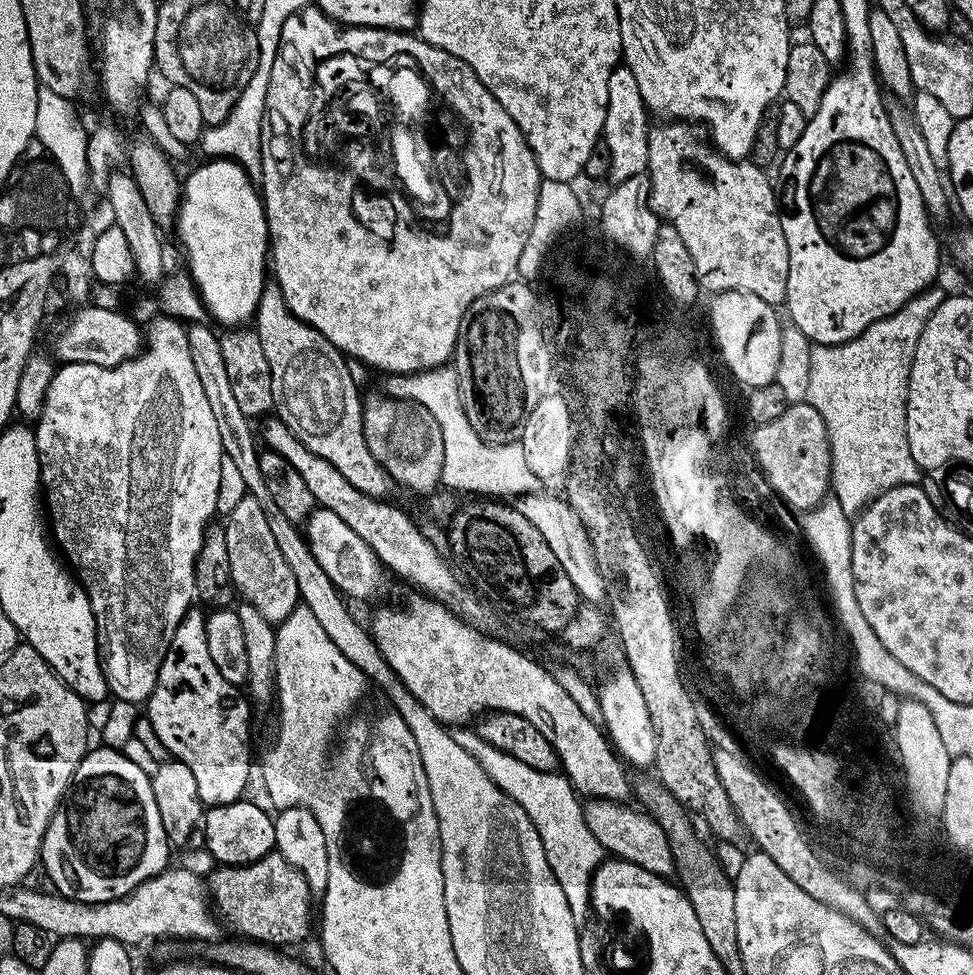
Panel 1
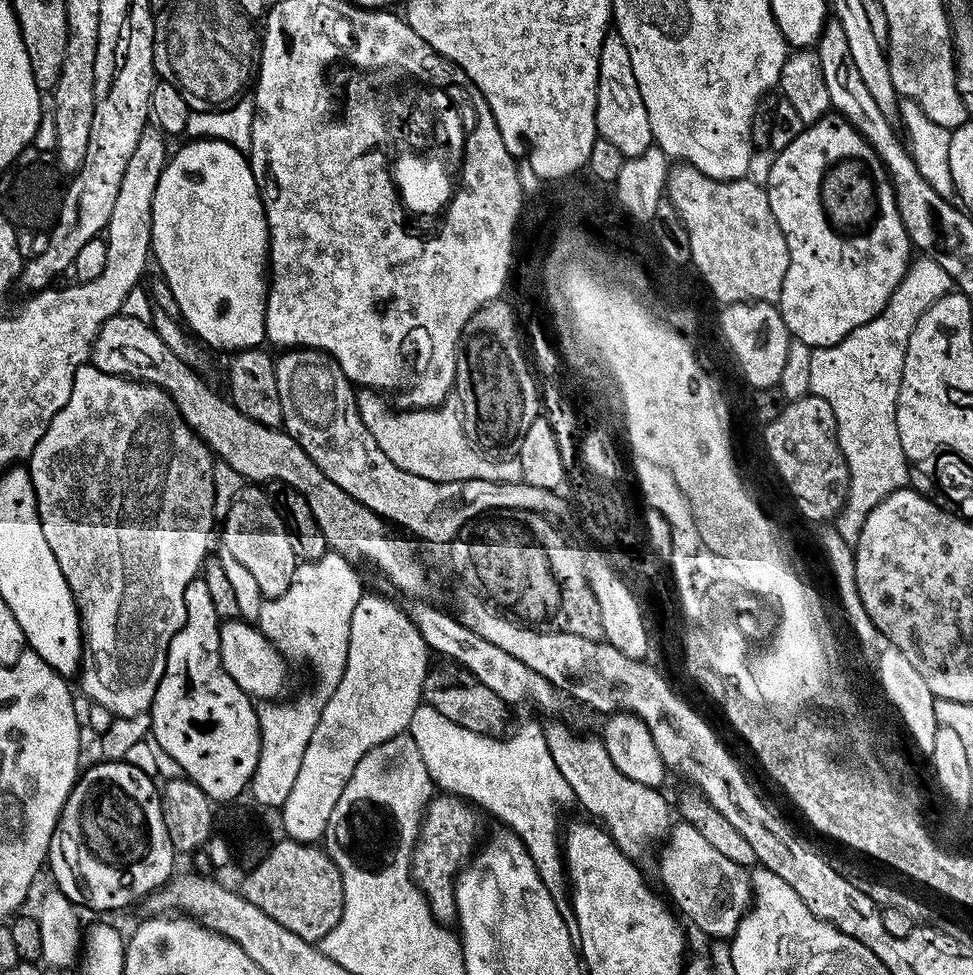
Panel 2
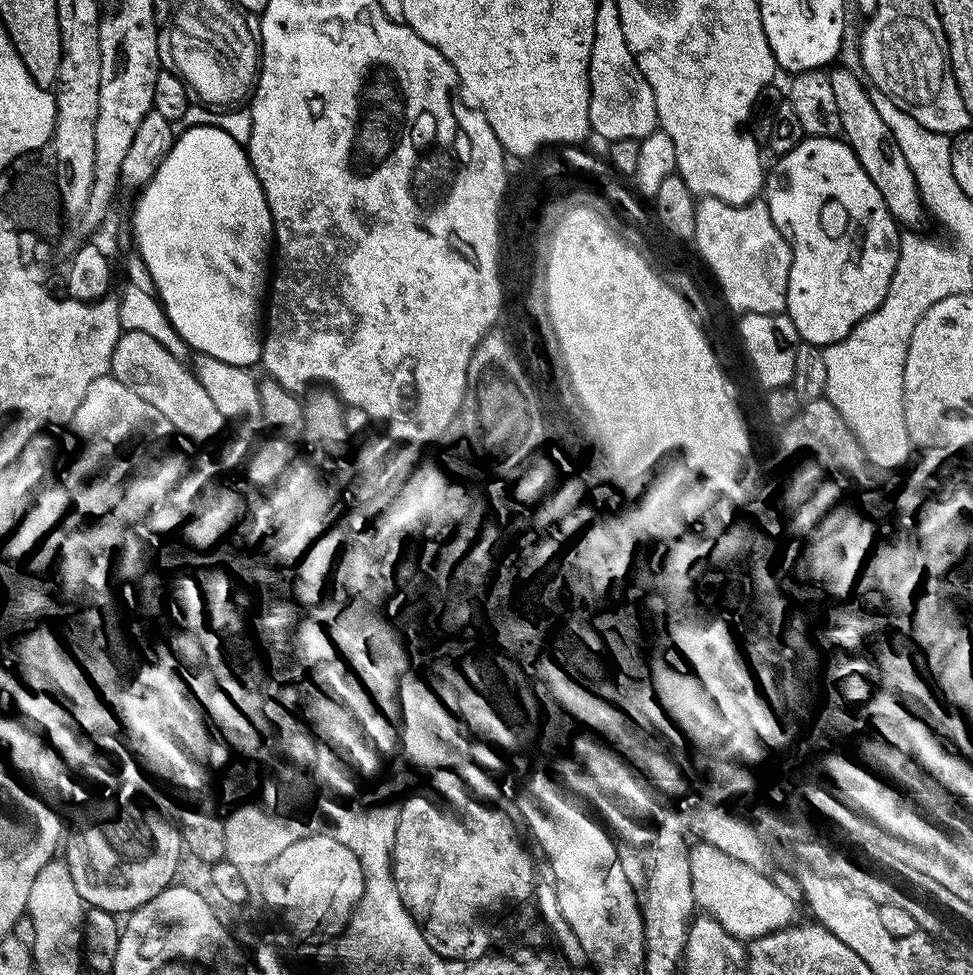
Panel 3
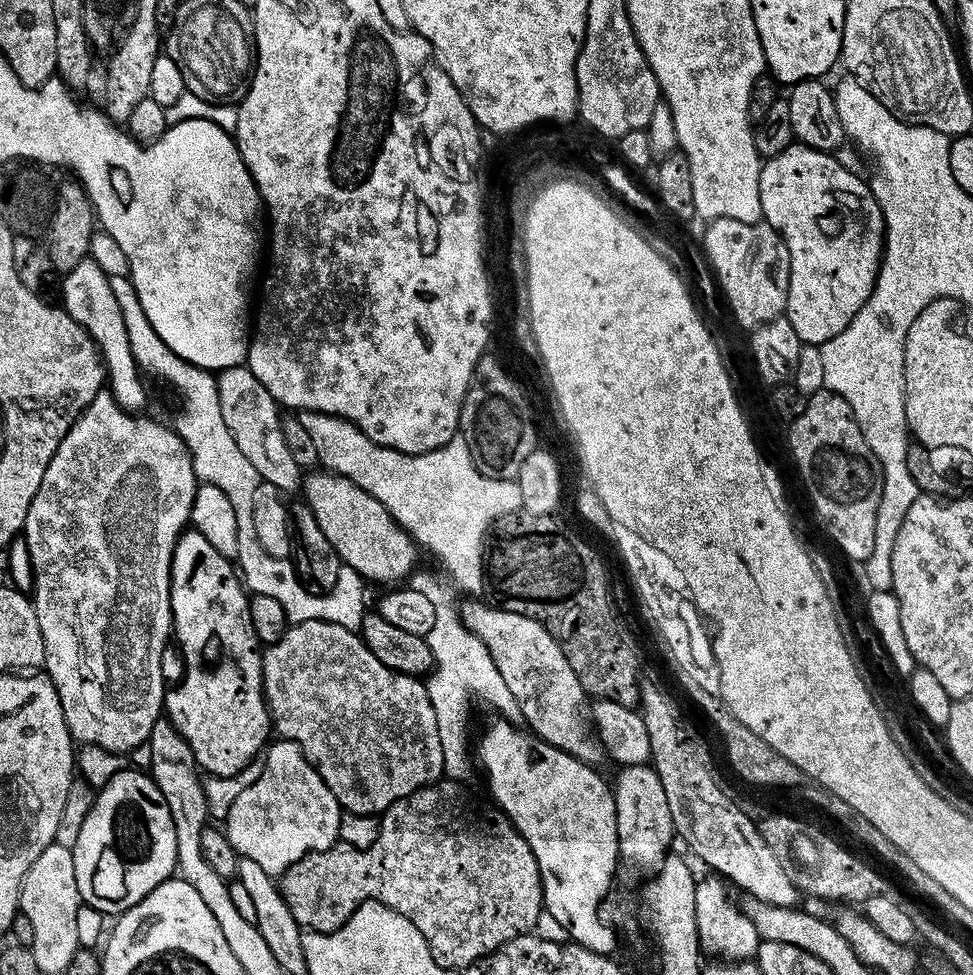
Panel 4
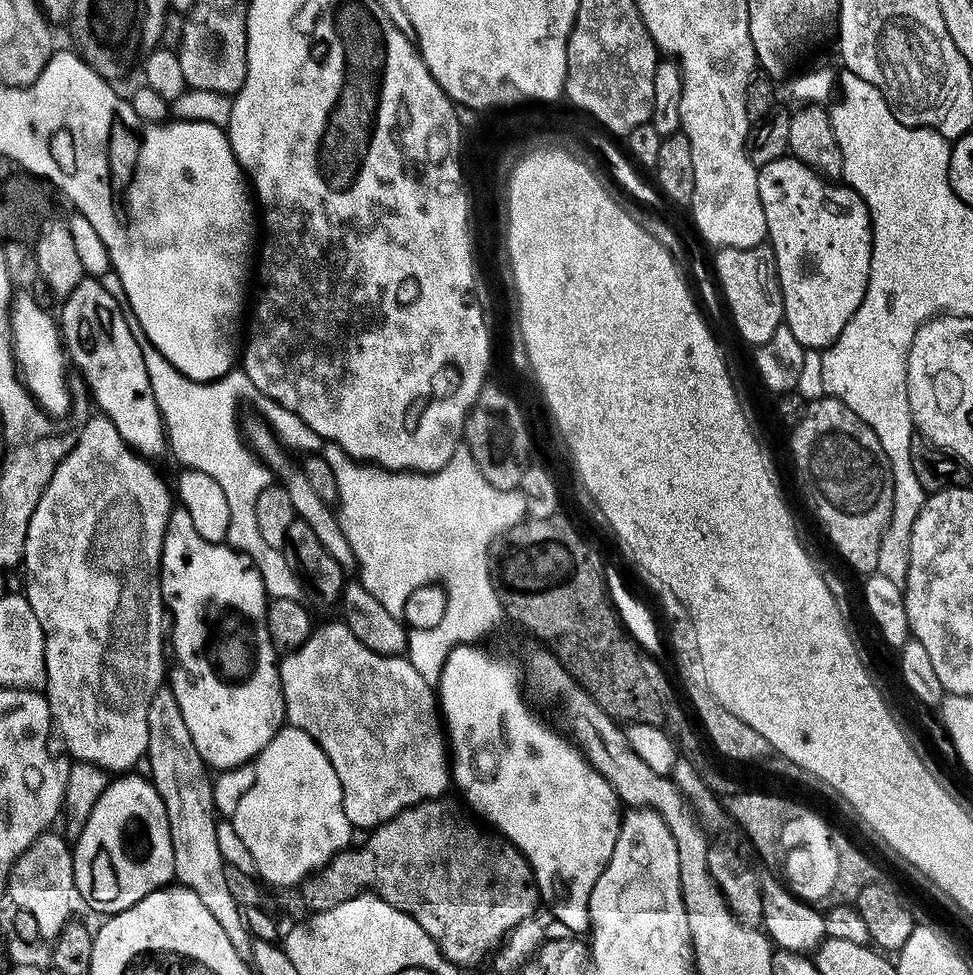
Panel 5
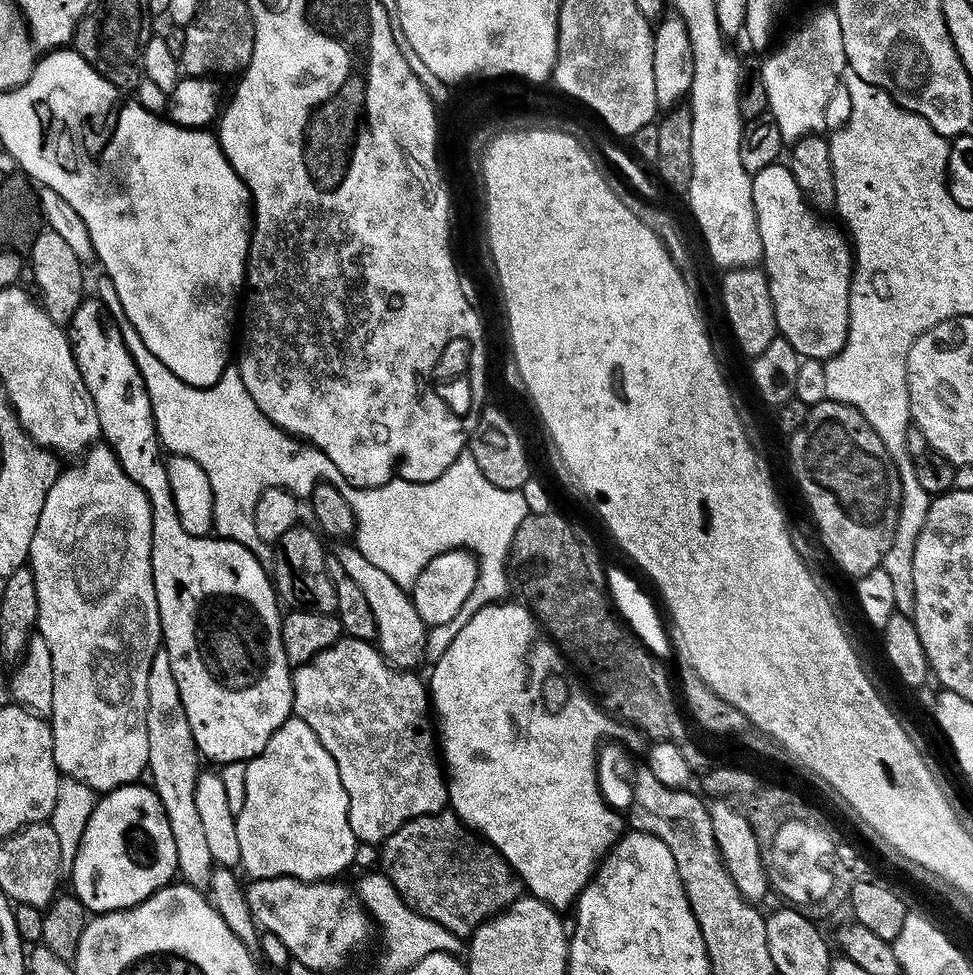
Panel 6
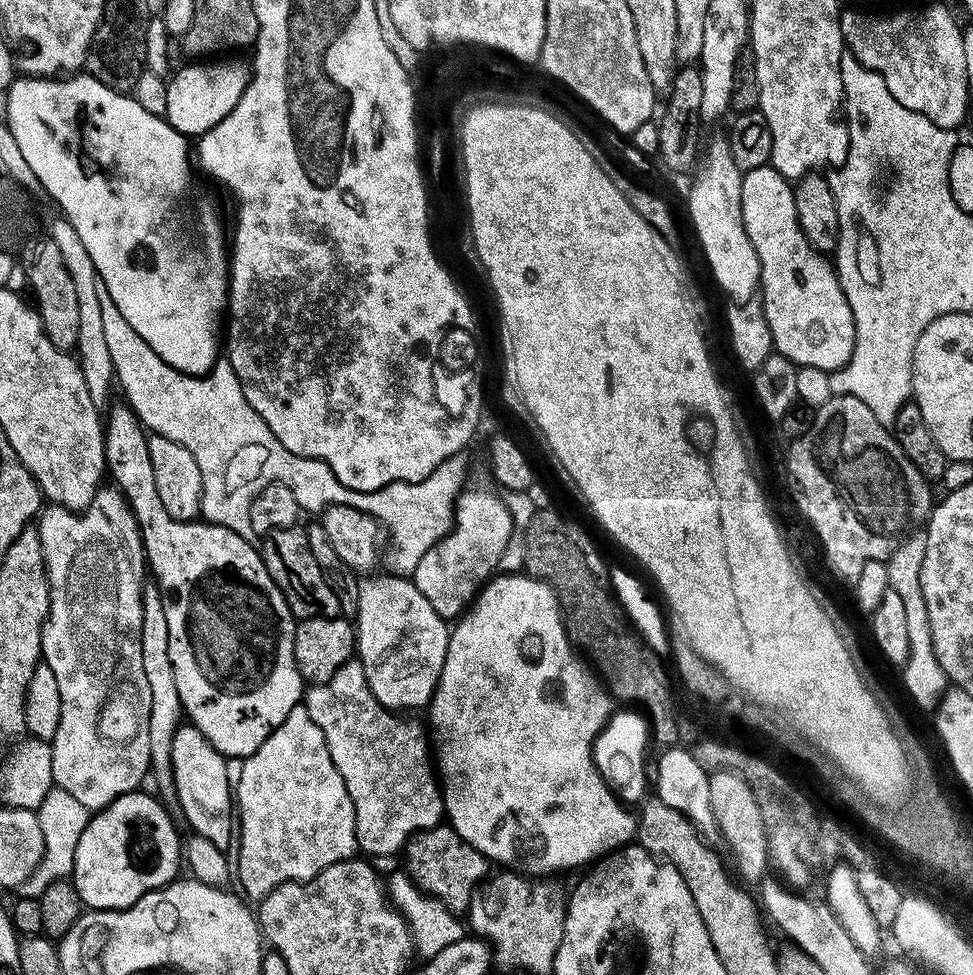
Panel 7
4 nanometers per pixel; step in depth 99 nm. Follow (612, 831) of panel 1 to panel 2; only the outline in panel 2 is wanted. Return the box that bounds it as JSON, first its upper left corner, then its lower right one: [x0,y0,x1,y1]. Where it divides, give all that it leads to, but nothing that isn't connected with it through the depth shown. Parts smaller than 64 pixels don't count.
[659,822,752,941]

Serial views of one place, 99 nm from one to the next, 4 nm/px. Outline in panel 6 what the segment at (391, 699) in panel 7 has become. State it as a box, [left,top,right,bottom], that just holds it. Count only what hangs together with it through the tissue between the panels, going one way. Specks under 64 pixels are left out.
[334,542,426,670]

